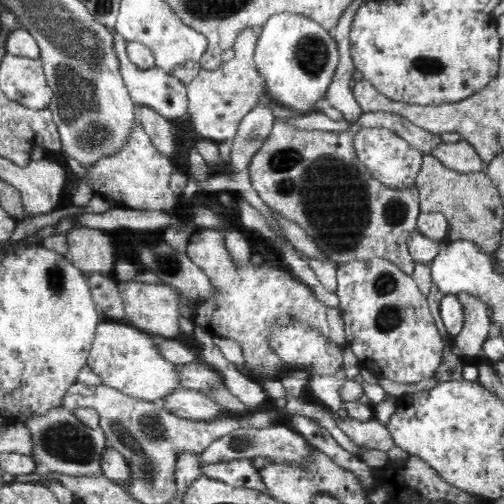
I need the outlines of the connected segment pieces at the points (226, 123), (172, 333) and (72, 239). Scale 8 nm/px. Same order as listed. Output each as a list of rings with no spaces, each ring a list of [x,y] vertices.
[[[259,26],[243,28],[233,46],[234,58],[231,58],[230,62],[222,62],[221,66],[212,72],[202,70],[186,87],[188,113],[198,137],[215,142],[233,139],[243,116],[258,104],[260,97],[266,95],[266,84],[260,77],[254,60],[260,33]]]
[[[133,280],[119,283],[118,288],[128,324],[155,337],[176,338],[178,335],[178,316],[180,316],[178,312],[179,301],[176,295],[180,292],[174,286],[141,283]]]
[[[86,227],[86,228],[72,228],[65,235],[67,238],[67,253],[65,257],[70,259],[74,263],[74,266],[80,268],[89,273],[102,273],[104,276],[111,276],[108,274],[112,268],[114,268],[114,250],[112,250],[112,240],[102,232],[102,229],[94,229],[94,227]]]

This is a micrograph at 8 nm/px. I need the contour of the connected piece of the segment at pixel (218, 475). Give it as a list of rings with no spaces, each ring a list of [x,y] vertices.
[[[250,460],[231,461],[230,463],[216,463],[201,465],[203,474],[212,481],[219,481],[234,488],[258,490],[268,494],[266,485],[260,477],[259,469]]]

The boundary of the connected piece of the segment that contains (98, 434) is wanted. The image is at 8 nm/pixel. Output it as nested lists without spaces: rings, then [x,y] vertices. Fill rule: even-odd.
[[[52,407],[46,414],[28,418],[25,426],[30,431],[33,460],[46,465],[48,471],[67,476],[89,476],[101,470],[107,438],[100,427],[89,428],[65,407]]]

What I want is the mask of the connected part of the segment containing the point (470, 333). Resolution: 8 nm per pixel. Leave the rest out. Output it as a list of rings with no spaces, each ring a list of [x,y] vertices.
[[[464,293],[458,296],[458,300],[463,306],[465,322],[461,333],[456,334],[451,341],[460,348],[461,356],[470,362],[477,358],[484,342],[490,337],[491,313],[485,302],[473,294]]]

